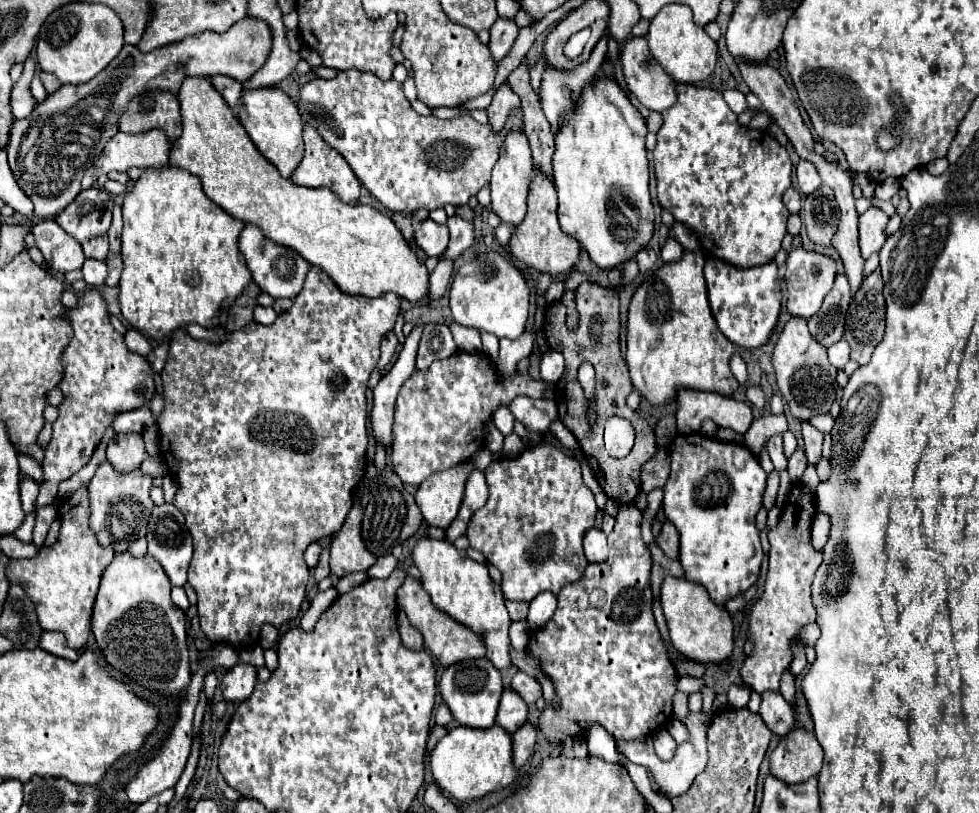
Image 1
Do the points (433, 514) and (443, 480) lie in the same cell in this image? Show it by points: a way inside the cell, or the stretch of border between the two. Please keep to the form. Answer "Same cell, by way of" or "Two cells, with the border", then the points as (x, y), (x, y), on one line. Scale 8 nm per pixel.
Same cell, by way of (433, 497)

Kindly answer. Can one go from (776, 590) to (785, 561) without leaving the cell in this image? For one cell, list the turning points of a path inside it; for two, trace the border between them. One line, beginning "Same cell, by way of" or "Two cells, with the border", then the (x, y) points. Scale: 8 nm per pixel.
Same cell, by way of (783, 576)

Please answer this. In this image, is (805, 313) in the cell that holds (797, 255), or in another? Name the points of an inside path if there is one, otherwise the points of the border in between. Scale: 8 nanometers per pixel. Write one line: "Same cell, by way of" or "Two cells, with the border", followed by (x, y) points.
Same cell, by way of (807, 259)

